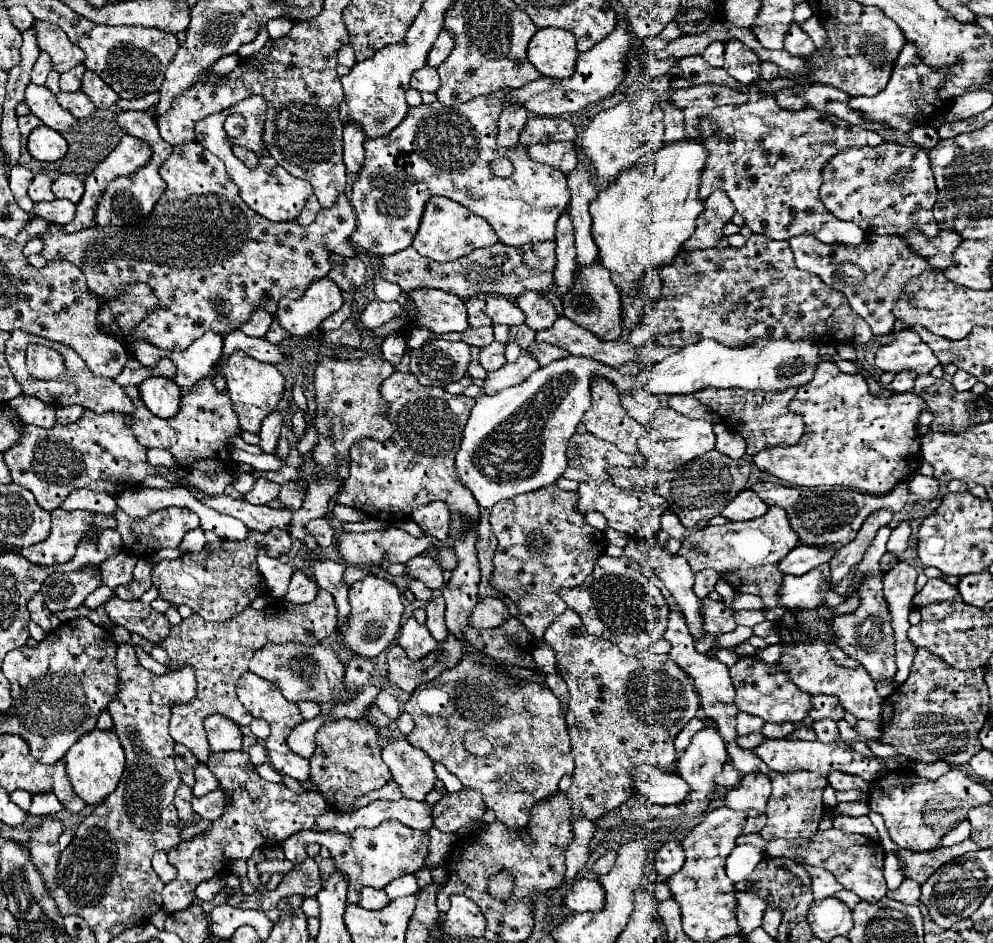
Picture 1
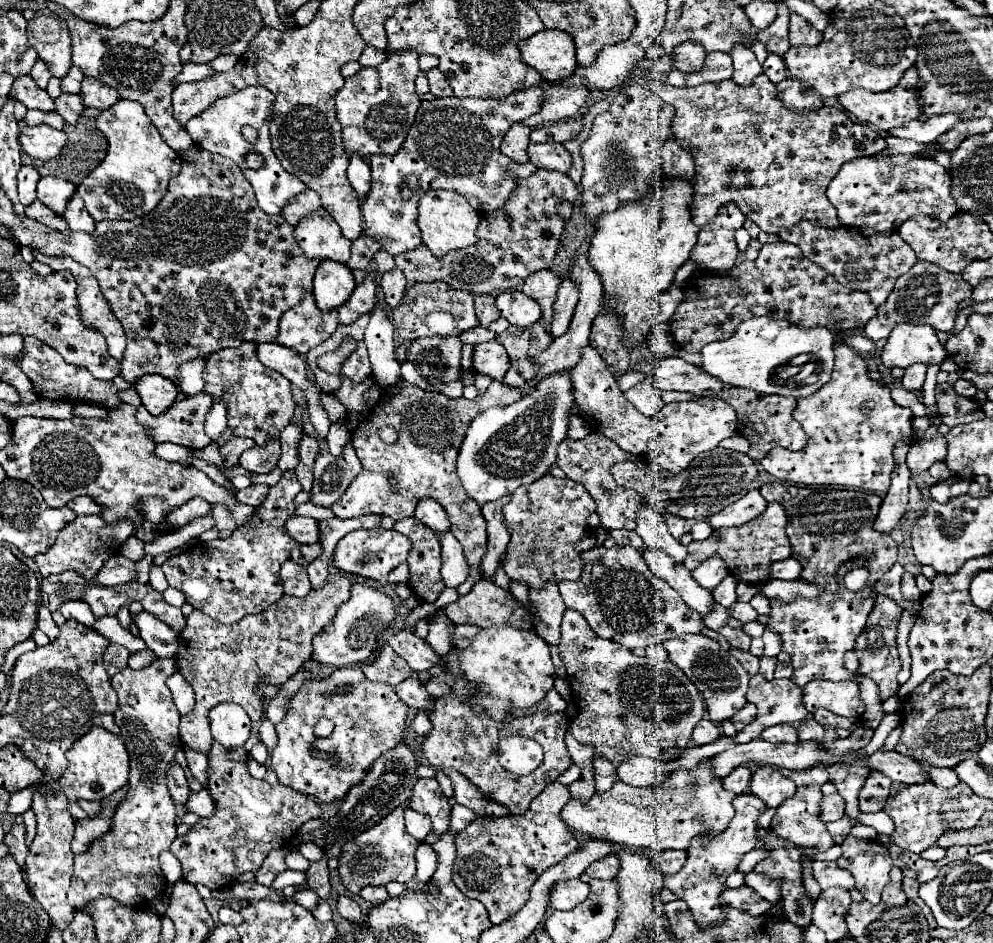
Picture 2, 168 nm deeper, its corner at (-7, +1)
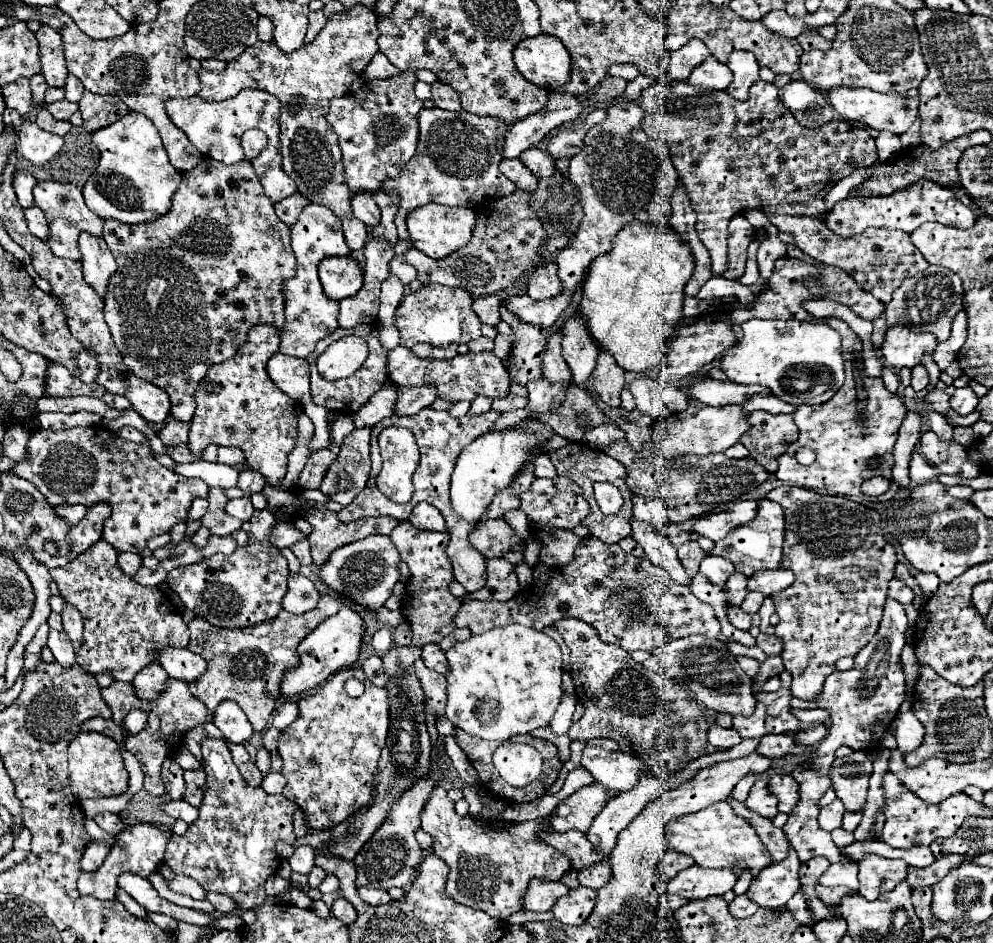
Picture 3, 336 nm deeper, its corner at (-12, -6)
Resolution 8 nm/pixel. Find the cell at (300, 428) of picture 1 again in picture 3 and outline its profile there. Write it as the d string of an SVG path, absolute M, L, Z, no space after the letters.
M317 450L309 456L301 476L299 476L299 486L301 488L319 488L329 466L335 462L335 454L331 450Z

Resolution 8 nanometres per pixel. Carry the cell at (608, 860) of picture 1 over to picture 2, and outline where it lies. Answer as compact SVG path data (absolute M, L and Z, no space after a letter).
M614 853L606 855L604 859L592 863L592 865L586 869L586 873L588 873L590 877L596 877L596 879L614 879L614 877L618 875L618 871L620 871L620 859L618 859L618 855L614 855Z

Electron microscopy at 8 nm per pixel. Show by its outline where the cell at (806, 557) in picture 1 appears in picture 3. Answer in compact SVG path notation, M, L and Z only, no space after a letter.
M777 568L777 570L761 570L753 576L749 576L747 582L747 590L757 590L763 592L765 596L771 596L779 590L785 590L787 586L791 586L795 580L791 570L785 568Z

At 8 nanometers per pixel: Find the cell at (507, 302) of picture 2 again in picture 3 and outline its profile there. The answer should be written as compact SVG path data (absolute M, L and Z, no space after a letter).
M617 102L607 108L605 122L593 126L583 140L583 148L569 162L567 176L581 194L583 218L575 236L557 254L557 274L561 276L563 290L557 298L533 300L525 296L511 296L505 304L523 322L549 328L557 322L559 314L569 306L577 284L583 280L589 264L611 250L611 242L617 232L633 220L653 224L657 228L669 226L671 196L677 188L677 172L671 162L669 148L655 138L649 138L641 130L645 110L637 102Z

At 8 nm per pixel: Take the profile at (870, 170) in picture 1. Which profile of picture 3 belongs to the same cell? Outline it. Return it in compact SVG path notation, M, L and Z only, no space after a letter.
M923 180L917 184L907 186L891 196L869 196L869 198L845 198L833 206L833 210L825 216L825 224L831 232L839 234L841 238L853 238L863 230L875 228L895 228L911 234L925 222L939 222L953 228L969 228L977 220L977 214L969 206L957 200L953 190L947 190L935 182Z

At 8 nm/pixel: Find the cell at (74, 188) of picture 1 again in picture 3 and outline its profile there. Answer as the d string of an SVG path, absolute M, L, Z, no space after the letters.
M85 232L79 236L79 246L83 254L81 264L83 264L85 282L89 282L89 286L103 298L107 294L109 280L117 270L117 262L103 238Z

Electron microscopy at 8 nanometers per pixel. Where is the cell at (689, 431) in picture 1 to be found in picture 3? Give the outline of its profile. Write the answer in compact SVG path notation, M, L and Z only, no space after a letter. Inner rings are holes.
M689 398L689 406L683 412L671 414L669 418L655 420L651 430L653 430L653 440L661 448L661 454L667 460L675 460L675 458L689 456L689 454L707 456L713 452L725 452L729 446L737 444L739 438L749 430L749 422L747 422L747 412L741 406L711 408L711 406L697 402L695 398ZM707 412L715 412L715 418Z

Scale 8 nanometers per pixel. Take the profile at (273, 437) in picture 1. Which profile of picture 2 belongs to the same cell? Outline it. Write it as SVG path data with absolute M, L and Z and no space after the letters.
M272 437L266 447L252 447L240 455L240 465L254 473L270 473L280 459L280 439Z

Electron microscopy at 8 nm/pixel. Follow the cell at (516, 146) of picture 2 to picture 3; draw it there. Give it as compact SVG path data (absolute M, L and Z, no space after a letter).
M519 158L513 160L501 160L499 164L501 174L505 174L521 192L533 192L537 188L537 176L533 176L521 162Z

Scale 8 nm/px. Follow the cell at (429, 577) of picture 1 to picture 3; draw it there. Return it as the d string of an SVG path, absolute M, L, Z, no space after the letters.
M407 520L401 522L393 534L389 534L393 546L397 548L403 562L407 562L411 570L411 578L405 584L405 596L401 600L401 612L409 622L411 644L425 646L431 642L441 642L455 630L455 614L461 608L461 600L449 592L449 584L453 582L453 568L445 554L449 534L447 532L427 532L413 528Z

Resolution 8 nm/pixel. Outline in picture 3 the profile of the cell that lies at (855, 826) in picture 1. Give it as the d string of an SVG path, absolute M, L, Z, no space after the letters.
M851 752L845 758L835 758L829 776L833 780L833 790L837 792L837 798L845 804L847 810L863 810L871 772L873 762L871 756L865 752Z

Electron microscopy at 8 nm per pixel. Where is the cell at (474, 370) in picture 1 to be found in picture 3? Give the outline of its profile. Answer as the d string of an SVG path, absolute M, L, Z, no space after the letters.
M477 396L473 402L471 402L471 408L469 408L469 414L481 414L481 412L487 412L491 408L491 400L485 398L485 396Z

